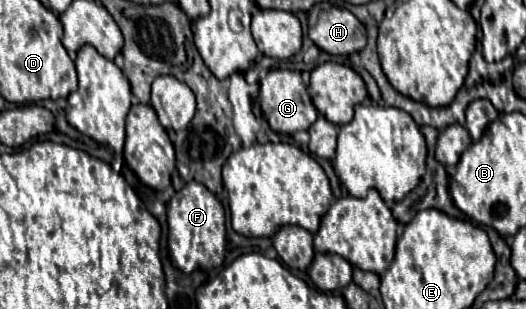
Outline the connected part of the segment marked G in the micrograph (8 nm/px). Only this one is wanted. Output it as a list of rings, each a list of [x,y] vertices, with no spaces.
[[[270,71],[262,81],[260,81],[260,107],[262,107],[262,113],[268,121],[268,125],[272,127],[272,131],[276,133],[296,133],[296,131],[302,131],[302,129],[308,129],[316,117],[318,117],[318,111],[306,91],[306,85],[302,83],[302,77],[300,73],[296,71]]]

